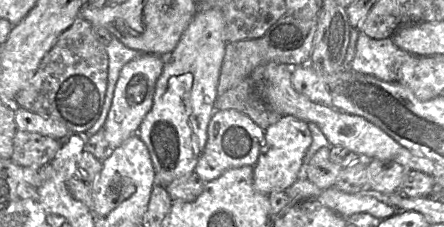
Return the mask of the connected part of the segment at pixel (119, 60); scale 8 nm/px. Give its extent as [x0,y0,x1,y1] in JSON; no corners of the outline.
[81,35,141,142]

